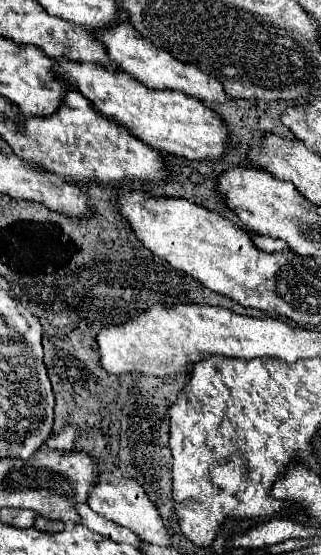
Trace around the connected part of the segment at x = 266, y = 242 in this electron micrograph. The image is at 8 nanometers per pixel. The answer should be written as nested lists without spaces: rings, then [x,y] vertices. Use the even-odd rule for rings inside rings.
[[[253,234],[253,242],[259,250],[263,252],[279,252],[279,250],[287,250],[287,244],[283,240],[275,240],[263,234]]]

